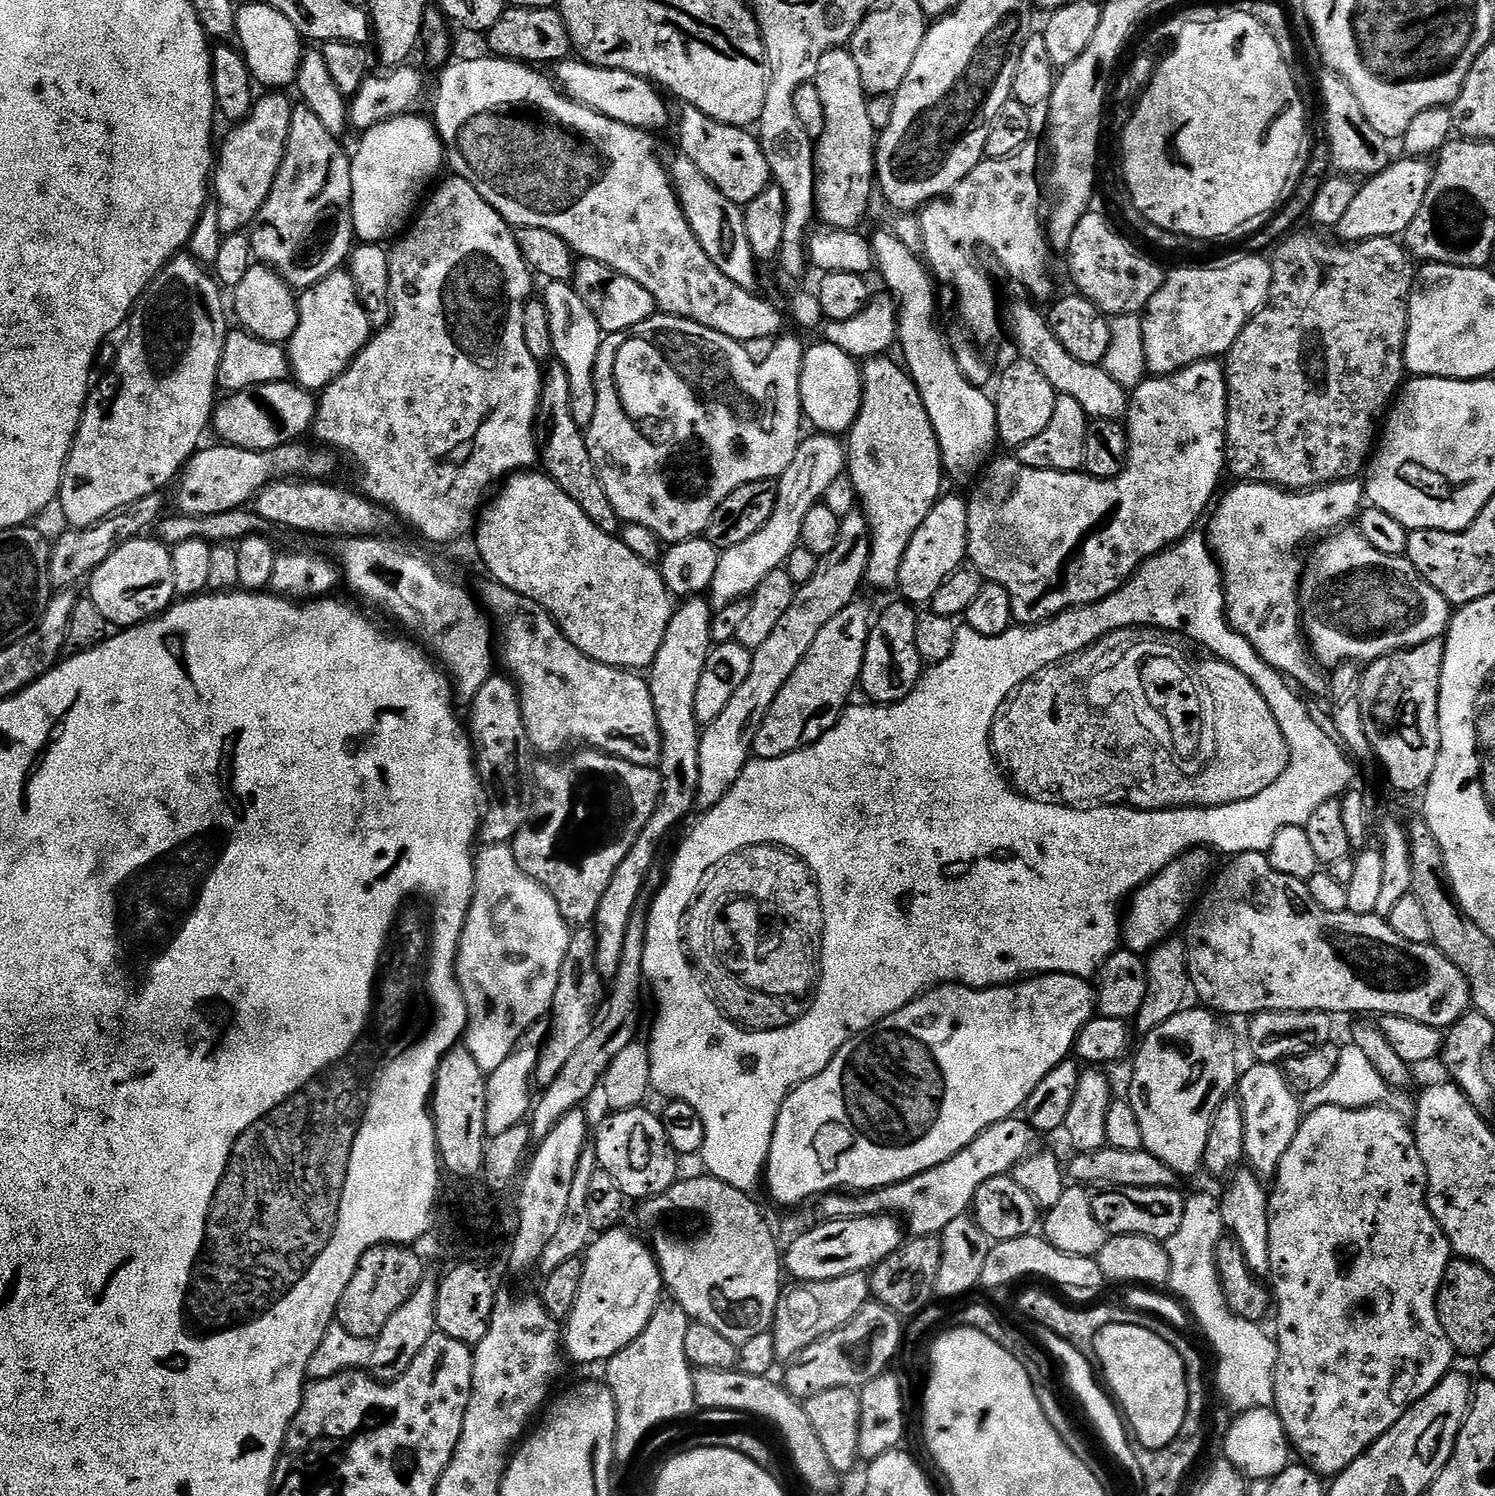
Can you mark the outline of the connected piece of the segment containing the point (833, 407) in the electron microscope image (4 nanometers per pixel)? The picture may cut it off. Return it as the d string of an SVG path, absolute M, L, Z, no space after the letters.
M819 342L807 349L800 371L800 407L803 415L820 434L844 434L856 421L864 393L862 368L838 346Z

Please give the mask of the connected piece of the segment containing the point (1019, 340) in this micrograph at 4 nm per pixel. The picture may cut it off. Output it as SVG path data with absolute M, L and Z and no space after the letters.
M1031 299L1016 300L1006 308L1006 328L1012 331L1012 340L1023 359L1034 362L1038 370L1042 370L1043 376L1054 386L1058 394L1075 398L1082 405L1082 410L1092 420L1115 420L1123 421L1128 415L1129 389L1118 386L1110 374L1106 374L1103 366L1098 364L1083 364L1058 342L1058 338L1052 333L1045 313L1039 312L1037 305Z

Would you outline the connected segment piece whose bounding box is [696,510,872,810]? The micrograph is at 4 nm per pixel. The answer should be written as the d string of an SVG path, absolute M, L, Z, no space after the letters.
M859 510L841 516L838 530L838 543L830 554L819 557L819 564L813 577L805 584L797 587L794 602L790 602L790 610L778 622L778 627L752 652L750 674L746 674L746 682L734 690L734 698L730 698L726 710L714 718L701 731L698 746L698 790L696 791L696 808L707 810L722 802L722 798L734 786L734 782L747 766L754 742L754 734L762 722L764 715L770 710L774 698L778 698L778 690L798 670L798 662L814 646L814 638L838 614L838 610L846 610L852 601L857 599L860 583L866 580L868 554L872 545L872 533L868 531L868 519Z

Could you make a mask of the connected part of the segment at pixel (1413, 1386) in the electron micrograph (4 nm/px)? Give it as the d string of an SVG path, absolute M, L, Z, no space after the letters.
M1322 1106L1311 1109L1301 1119L1298 1134L1294 1134L1290 1150L1282 1154L1282 1162L1278 1162L1278 1170L1270 1184L1270 1292L1274 1297L1274 1316L1276 1312L1276 1369L1272 1372L1272 1403L1278 1418L1282 1418L1284 1432L1295 1455L1297 1452L1301 1456L1297 1457L1321 1478L1335 1478L1345 1472L1372 1443L1394 1427L1408 1408L1430 1394L1430 1390L1434 1390L1442 1377L1454 1368L1452 1343L1450 1338L1446 1338L1446 1330L1442 1330L1436 1309L1436 1295L1454 1253L1444 1237L1444 1231L1428 1209L1428 1175L1416 1149L1416 1138L1409 1121L1404 1121L1394 1109L1388 1107Z

